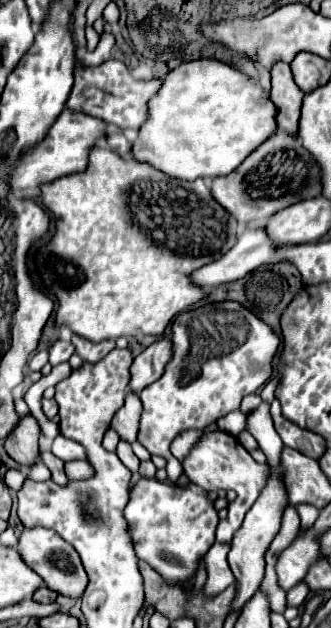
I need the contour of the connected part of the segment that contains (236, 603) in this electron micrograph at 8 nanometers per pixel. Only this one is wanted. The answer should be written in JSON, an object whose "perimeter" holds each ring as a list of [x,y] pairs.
{"perimeter":[[[277,468],[275,476],[269,472],[267,486],[263,488],[261,496],[257,498],[257,502],[247,512],[243,526],[233,536],[233,546],[231,546],[231,552],[229,552],[229,566],[231,566],[231,572],[235,576],[237,592],[235,592],[235,598],[231,602],[231,612],[241,612],[245,602],[253,596],[259,582],[263,580],[263,572],[265,572],[263,554],[269,548],[275,534],[279,532],[281,516],[283,516],[283,510],[287,508],[287,504],[289,502],[287,502],[287,494],[285,494],[285,488],[283,488],[283,482],[281,482],[281,468]]]}

